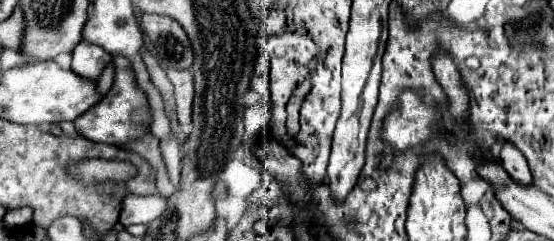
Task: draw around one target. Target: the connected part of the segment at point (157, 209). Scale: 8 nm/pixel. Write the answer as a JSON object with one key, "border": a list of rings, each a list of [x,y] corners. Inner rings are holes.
{"border":[[[127,195],[121,203],[121,225],[151,223],[167,209],[167,199],[161,195]]]}

